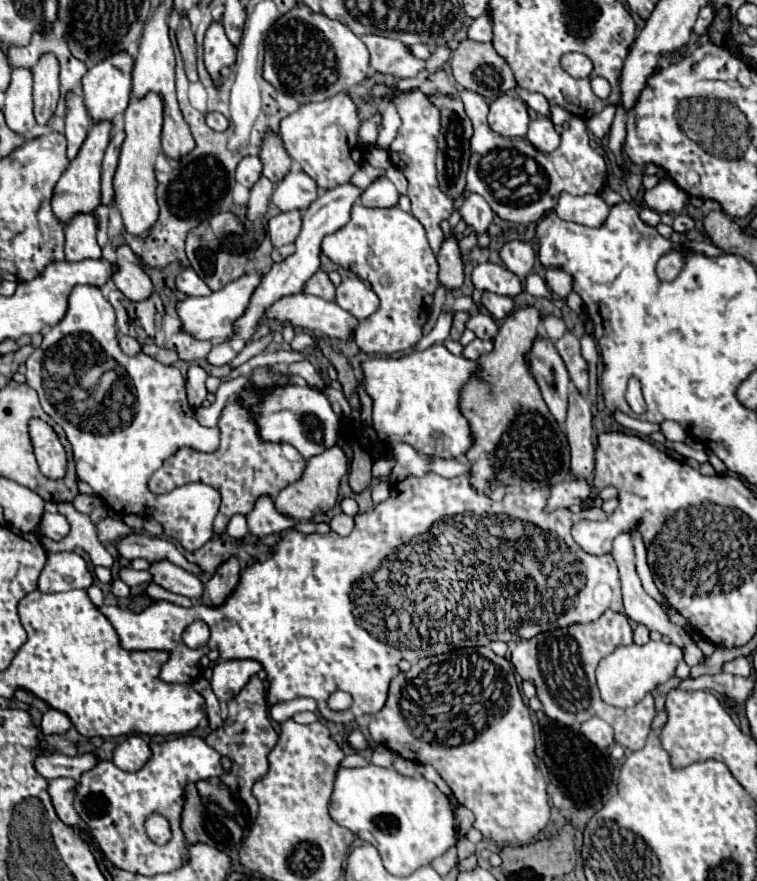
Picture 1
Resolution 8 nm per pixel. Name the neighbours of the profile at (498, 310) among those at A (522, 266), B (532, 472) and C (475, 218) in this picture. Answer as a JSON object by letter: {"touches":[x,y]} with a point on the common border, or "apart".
{"A":"apart","B":{"touches":[508,315]},"C":"apart"}

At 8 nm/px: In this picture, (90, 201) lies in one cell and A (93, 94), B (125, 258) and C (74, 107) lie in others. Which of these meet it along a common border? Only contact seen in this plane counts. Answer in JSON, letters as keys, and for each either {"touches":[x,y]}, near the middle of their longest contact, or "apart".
{"A":{"touches":[101,119]},"B":"apart","C":{"touches":[82,141]}}

